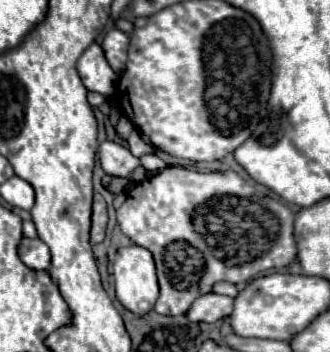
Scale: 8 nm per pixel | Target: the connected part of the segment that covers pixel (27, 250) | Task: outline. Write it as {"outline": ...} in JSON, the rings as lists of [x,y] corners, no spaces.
{"outline":[[[23,238],[19,244],[19,256],[21,256],[23,264],[33,270],[49,270],[49,260],[51,260],[49,248],[39,238],[35,238],[35,240]]]}

